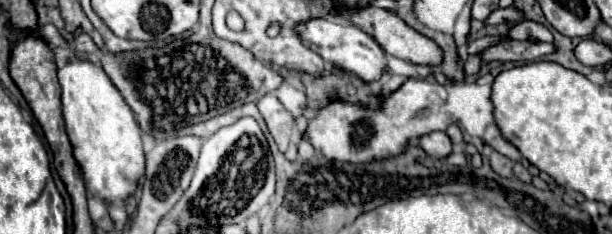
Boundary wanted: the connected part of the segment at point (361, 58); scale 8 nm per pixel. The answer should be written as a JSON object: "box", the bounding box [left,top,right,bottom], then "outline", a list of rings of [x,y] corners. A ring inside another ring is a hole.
{"box":[298,18,388,82],"outline":[[[316,18],[306,24],[298,26],[298,34],[302,36],[304,44],[312,48],[316,54],[320,54],[326,62],[332,66],[356,74],[364,82],[376,82],[388,72],[388,58],[384,48],[366,32],[356,28],[354,24],[346,24],[338,18]],[[338,22],[338,24],[334,24]],[[344,24],[344,26],[342,26]]]}

